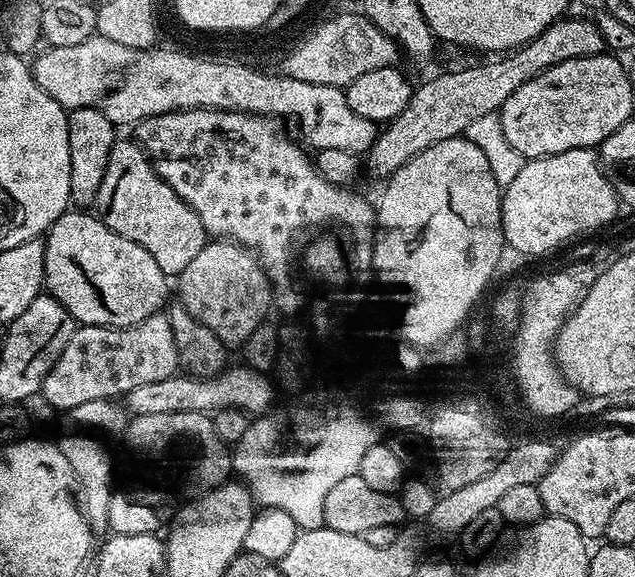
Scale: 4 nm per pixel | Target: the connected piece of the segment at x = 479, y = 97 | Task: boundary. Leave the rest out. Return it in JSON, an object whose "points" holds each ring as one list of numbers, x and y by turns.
{"points":[[564,16,553,24,549,24,549,28,545,28,545,32,541,32,518,50,510,51,506,56,495,56,492,57,495,58,492,62,479,62,476,66,465,67,464,70,451,70,448,74,439,74,436,78,421,83,420,86,418,83,411,91,411,99,405,112,401,112,401,116,397,116,392,122,386,123,386,126,376,135,375,143,371,145,371,149,365,155,366,169,368,166,380,180,386,179,395,174,397,168,401,168,406,162,413,160,413,156,425,152,425,148,429,148,433,144,441,144,441,140,466,135,469,124,473,124,473,120,478,120,480,116,496,113,503,107,505,100,509,100,509,96,513,96,513,92,517,92,517,88,521,88,521,84,533,80,533,76,537,76,557,64,565,64,565,60,597,56,607,49,606,40,595,20,587,16]]}

